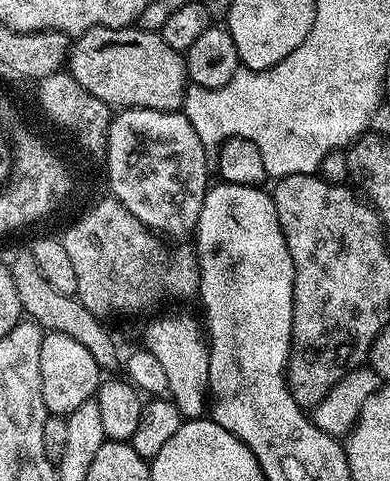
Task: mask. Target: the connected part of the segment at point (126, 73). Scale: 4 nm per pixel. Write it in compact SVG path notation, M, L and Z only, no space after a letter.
M139 26L99 27L80 33L71 49L67 67L90 94L120 110L149 108L163 112L179 111L189 83L183 53L166 46L159 32L148 32Z

